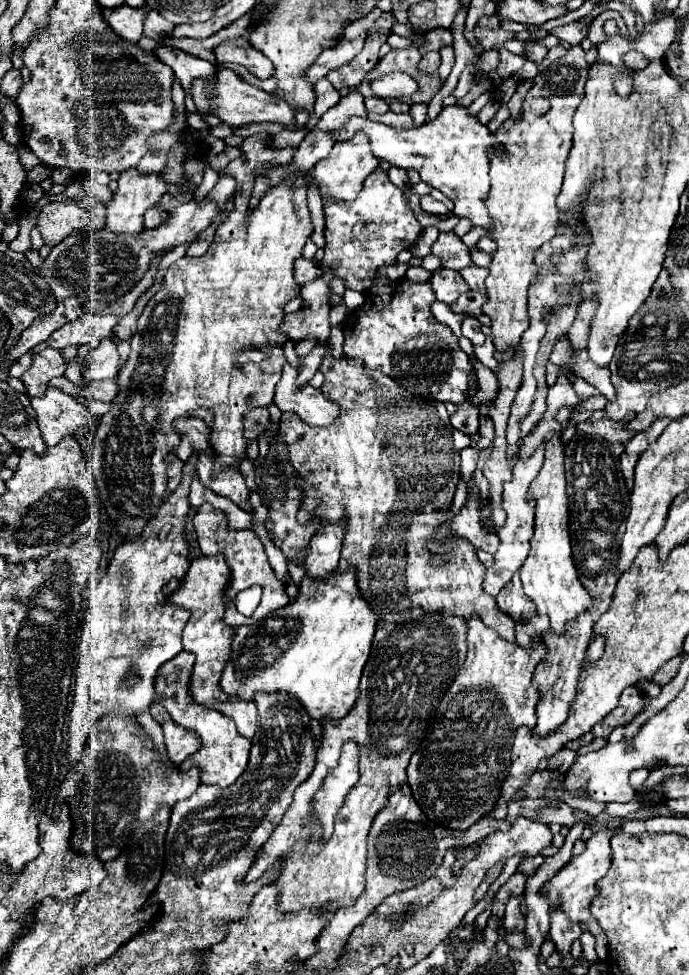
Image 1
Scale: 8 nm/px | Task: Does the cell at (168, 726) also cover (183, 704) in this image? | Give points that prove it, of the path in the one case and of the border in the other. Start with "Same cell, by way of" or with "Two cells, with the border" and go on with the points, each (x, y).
Two cells, with the border (173, 721), (181, 727), (192, 729), (201, 736), (201, 748), (196, 753), (193, 753), (183, 764), (180, 764), (180, 766)

